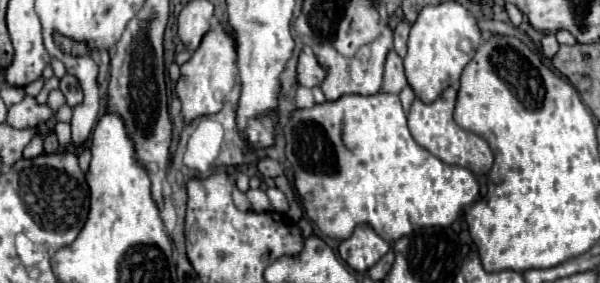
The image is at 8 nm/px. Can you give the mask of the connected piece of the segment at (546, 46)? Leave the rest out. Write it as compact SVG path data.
M552 34L544 36L544 38L542 38L542 54L550 60L550 58L554 58L556 52L558 52L558 42L556 42L556 38L554 38Z

